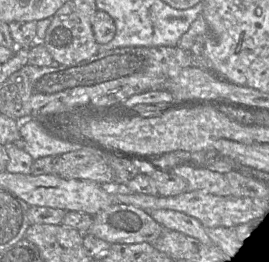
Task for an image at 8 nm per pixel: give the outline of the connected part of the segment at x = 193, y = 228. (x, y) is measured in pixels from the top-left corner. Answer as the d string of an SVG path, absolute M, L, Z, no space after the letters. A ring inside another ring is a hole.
M159 209L149 211L149 214L165 229L181 232L206 245L212 243L209 236L205 232L203 225L197 219L185 213L174 210Z

